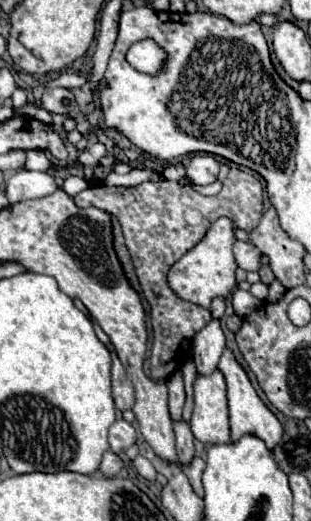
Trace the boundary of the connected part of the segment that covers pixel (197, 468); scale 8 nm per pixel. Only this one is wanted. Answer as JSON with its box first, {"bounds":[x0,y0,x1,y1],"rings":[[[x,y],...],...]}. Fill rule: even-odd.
{"bounds":[183,457,205,497],"rings":[[[195,457],[195,459],[191,461],[191,467],[183,467],[185,475],[187,475],[189,481],[191,481],[191,487],[195,489],[195,493],[197,493],[199,497],[203,497],[203,485],[201,485],[203,469],[205,469],[205,461],[203,461],[201,457]]]}

